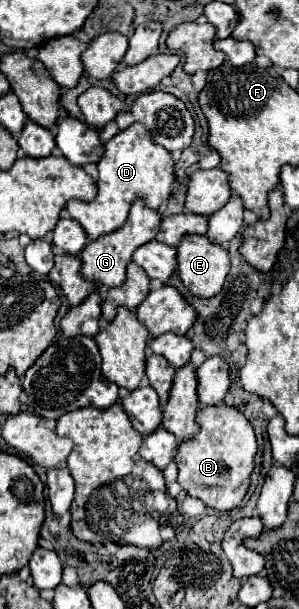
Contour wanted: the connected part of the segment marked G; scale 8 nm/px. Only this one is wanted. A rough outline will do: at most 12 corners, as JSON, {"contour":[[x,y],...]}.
{"contour":[[134,202],[128,222],[82,250],[84,278],[122,286],[134,250],[156,238],[158,210]]}

